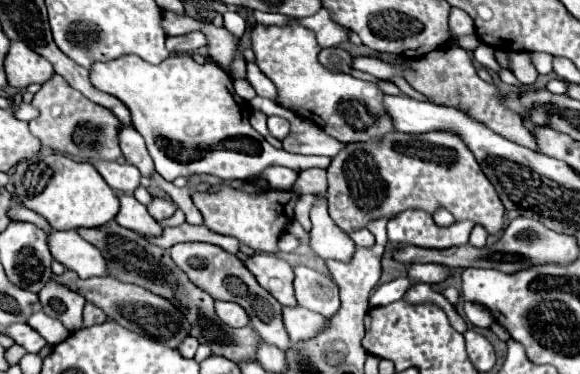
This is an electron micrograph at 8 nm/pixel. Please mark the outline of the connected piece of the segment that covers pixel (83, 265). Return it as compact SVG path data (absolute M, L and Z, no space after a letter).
M49 232L47 236L49 252L57 262L61 262L67 270L73 270L79 274L79 278L91 278L91 276L103 276L105 272L105 260L93 244L85 242L77 232Z

